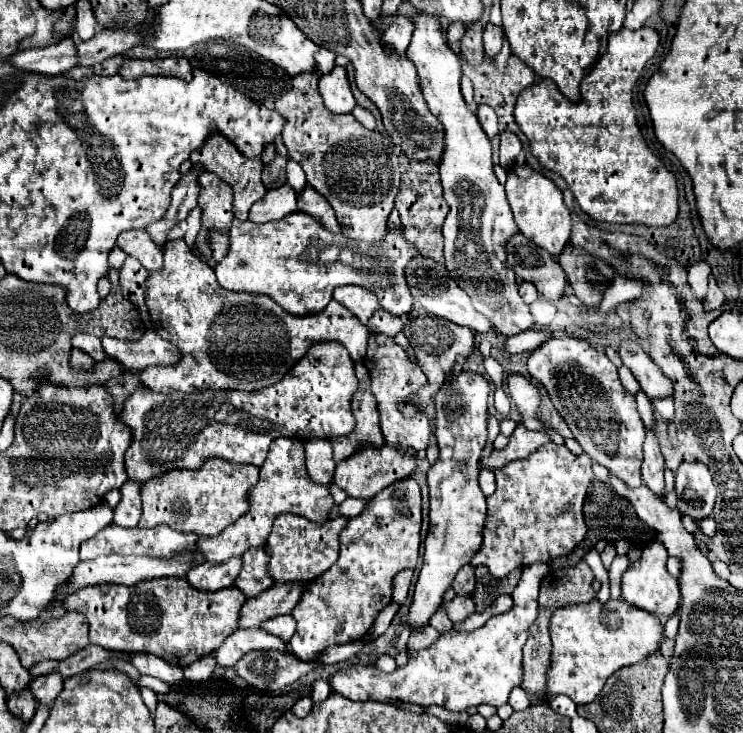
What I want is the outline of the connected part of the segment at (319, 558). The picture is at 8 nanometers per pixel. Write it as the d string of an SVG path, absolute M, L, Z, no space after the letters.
M291 513L279 515L265 543L265 551L269 555L267 571L273 583L303 583L313 581L315 577L325 573L325 569L329 569L329 565L337 561L337 537L345 523L347 517L335 517L323 523L313 523L305 517L297 517Z

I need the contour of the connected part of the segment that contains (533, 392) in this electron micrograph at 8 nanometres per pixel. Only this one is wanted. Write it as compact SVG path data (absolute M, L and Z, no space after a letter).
M509 373L507 375L507 389L509 389L511 401L517 405L519 413L523 415L521 423L527 429L537 429L537 425L541 425L541 421L537 419L537 409L541 405L539 387L519 373Z

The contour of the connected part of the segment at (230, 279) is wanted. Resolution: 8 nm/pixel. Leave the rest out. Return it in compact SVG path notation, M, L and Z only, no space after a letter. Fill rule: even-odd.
M301 211L269 223L253 223L249 219L241 223L235 219L229 231L229 243L229 253L215 267L219 285L229 291L267 295L291 315L323 311L331 301L333 289L339 285L359 285L373 291L381 307L393 315L407 315L413 309L405 267L417 249L403 237L401 229L389 229L385 239L369 245L367 251L351 251L355 261L339 261L339 235L323 229L319 221ZM327 249L335 253L321 255Z

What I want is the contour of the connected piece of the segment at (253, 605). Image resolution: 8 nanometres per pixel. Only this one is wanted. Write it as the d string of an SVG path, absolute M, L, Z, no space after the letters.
M273 585L259 597L247 599L241 607L239 629L259 627L271 617L291 613L301 597L301 589L305 589L305 585Z

